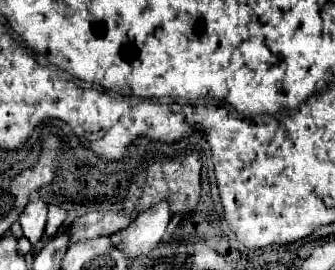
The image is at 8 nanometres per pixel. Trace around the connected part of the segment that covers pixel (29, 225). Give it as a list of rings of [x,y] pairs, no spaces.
[[[41,199],[29,201],[21,213],[21,219],[19,219],[19,223],[23,227],[23,235],[31,243],[37,243],[43,237],[45,221],[47,221],[47,203]]]

